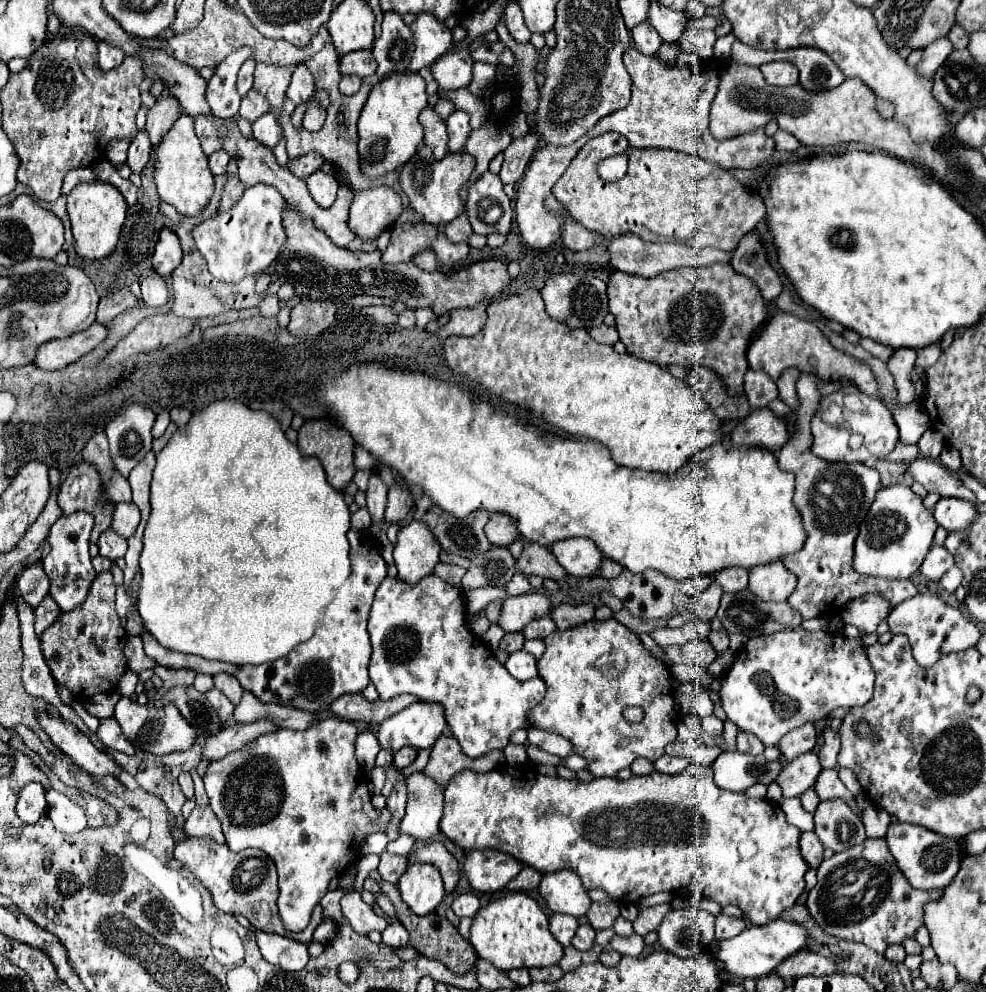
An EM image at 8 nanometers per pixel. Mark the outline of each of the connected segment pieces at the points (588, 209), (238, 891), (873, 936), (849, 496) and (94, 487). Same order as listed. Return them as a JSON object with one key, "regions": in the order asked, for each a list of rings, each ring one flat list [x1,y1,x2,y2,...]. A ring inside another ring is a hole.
{"regions":[[[605,133,597,139,585,143,585,147,577,153,569,169,553,187,555,199,565,207,565,211,579,221,583,227,595,233,603,233,609,237,635,233,645,241,675,241,691,247,711,247,721,251,735,251,737,243,755,229,755,225,763,219,765,207,761,199,749,193,739,181,735,181,725,169,713,167,711,163,697,159,687,153,671,151,671,149,635,149,629,147,627,139,619,133],[627,153,629,169,627,175,615,183,605,183,595,175,595,167,601,157,613,157]],[[187,837,187,839,177,843,175,861,181,867,187,867,203,883,203,887,213,897,213,905,219,911,229,913,229,915,241,913,243,917,249,919,249,923,257,931,277,933,277,935,283,935,283,937,291,937,299,943,309,943,313,939,313,931,323,921,323,911,317,905,313,909,309,925,303,931,289,933,285,929,285,925,281,923,279,911,277,911,277,871,275,871,273,861,259,849,245,849,241,853,233,853,227,845,219,845,211,839]],[[865,839,861,845,835,853,831,859,821,863,817,869,817,885,807,897,807,909,825,933,843,941,863,943,883,955,889,945,901,943,903,939,915,935,915,931,923,925,923,905,935,899,941,899,939,891,919,891,907,883,883,839]],[[799,375,795,383,801,401,801,407,797,411,797,431,793,433,793,439,789,439,789,443,779,451,777,459,783,471,791,471,795,475,795,507,803,517,803,527,807,533,803,549,781,559,781,563,785,563,785,567,797,575,797,587,787,601,791,609,803,615,803,619,835,615,837,611,841,611,839,607,867,593,881,595,889,601,891,607,917,595,917,589,909,579,885,581,879,577,859,575,853,569,853,543,857,539,859,523,865,519,877,495,877,489,881,487,879,473,865,463,823,461,813,455,809,423,821,401,819,383,821,379,817,379,815,375]],[[83,461,81,465,71,467,67,479,61,483,59,507,63,513,91,513,95,517,91,543,97,543,99,535,111,527,115,503,105,497,97,471]]]}

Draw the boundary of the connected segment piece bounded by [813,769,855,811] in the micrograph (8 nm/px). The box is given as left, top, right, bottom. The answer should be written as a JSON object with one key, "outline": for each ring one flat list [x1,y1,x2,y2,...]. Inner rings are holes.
{"outline":[[831,769,831,771,821,771,821,775,817,777,815,781,815,793,821,801,827,801,827,799,835,799,835,797,841,797,849,803,849,807,855,811,855,797,845,789,845,785,839,781,837,777,837,771]]}

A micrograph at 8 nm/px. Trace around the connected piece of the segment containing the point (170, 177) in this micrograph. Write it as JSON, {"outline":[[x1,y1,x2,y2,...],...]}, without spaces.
{"outline":[[181,115,173,127,163,135,163,141,157,145,157,163,155,163,155,183,161,201,173,205,183,217,199,215,215,193,215,177,207,167,207,155,203,153,199,139,193,129,193,117]]}

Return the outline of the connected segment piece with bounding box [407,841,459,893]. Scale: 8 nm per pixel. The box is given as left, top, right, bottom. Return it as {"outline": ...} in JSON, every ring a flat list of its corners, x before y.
{"outline":[[433,841,433,843,427,843,423,847,413,849,407,855,407,865,413,865,413,863,431,863,431,865,435,865,439,869,441,877,443,877,447,893,451,893,457,887,459,865,457,865,455,857,445,849,443,843]]}

